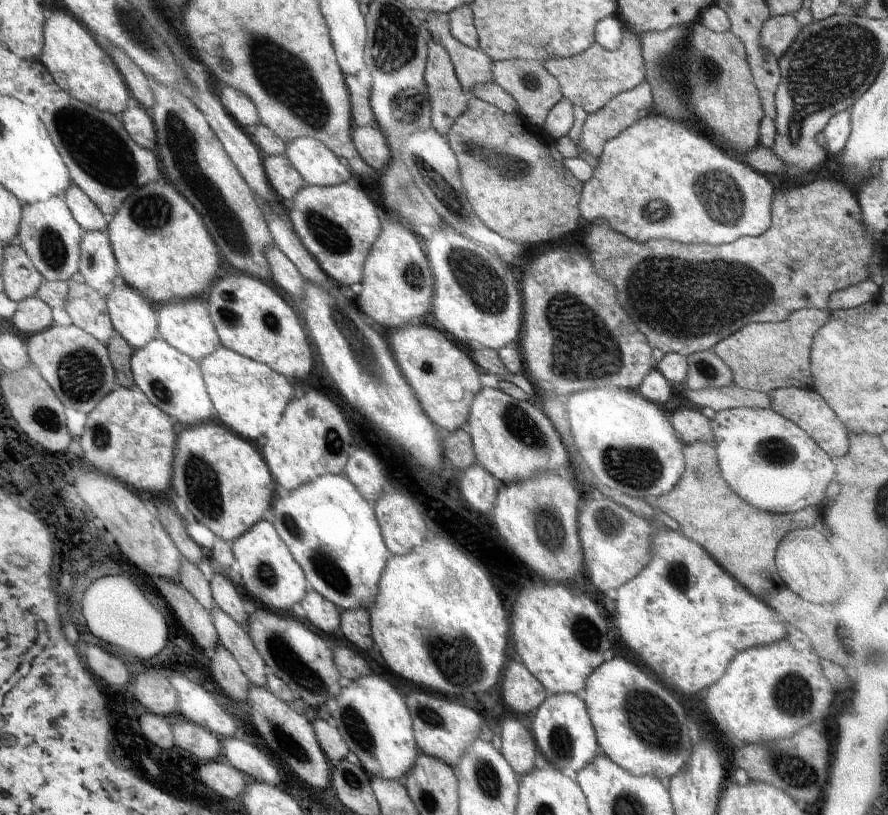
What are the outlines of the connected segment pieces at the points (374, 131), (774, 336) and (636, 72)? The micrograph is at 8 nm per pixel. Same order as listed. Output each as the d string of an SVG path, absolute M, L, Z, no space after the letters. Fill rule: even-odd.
M354 126L352 140L360 158L379 173L391 164L392 147L378 128Z
M806 308L792 312L780 322L748 324L715 344L711 351L730 368L733 382L740 388L761 393L790 387L814 391L810 370L812 343L816 332L830 320L830 313L828 310Z
M624 24L622 44L616 52L608 52L595 42L584 52L570 58L550 58L543 62L544 68L560 83L563 98L579 106L588 114L604 108L611 98L621 92L632 90L646 81L646 68L641 52L641 37L637 29Z

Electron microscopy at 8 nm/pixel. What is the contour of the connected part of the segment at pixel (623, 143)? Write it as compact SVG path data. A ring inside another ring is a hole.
M650 112L648 115L636 120L632 126L628 126L616 138L610 139L604 146L599 158L600 164L593 168L593 175L588 182L583 184L580 199L580 214L585 218L586 224L594 220L604 220L614 232L624 234L626 238L634 242L648 242L648 240L676 240L682 244L718 244L732 243L742 236L757 237L766 232L771 225L771 206L772 196L775 194L773 185L766 179L764 174L759 174L752 167L740 159L731 155L723 148L718 148L703 131L696 131L693 127L683 124L680 120L672 120L660 114Z

